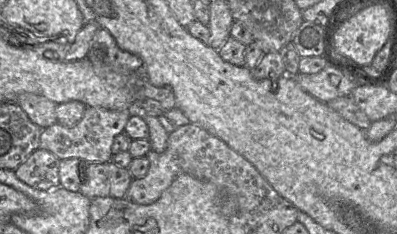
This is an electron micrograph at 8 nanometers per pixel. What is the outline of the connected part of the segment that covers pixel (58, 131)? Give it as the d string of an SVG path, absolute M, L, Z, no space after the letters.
M86 107L83 117L76 125L71 127L65 127L59 124L58 122L56 122L53 125L42 129L42 132L40 135L40 148L52 152L60 160L68 159L68 158L77 158L81 160L82 164L87 164L91 162L107 163L111 161L111 158L112 158L111 147L112 147L113 141L118 134L124 132L125 125L128 119L130 118L130 116L132 115L132 113L138 113L138 112L132 112L132 110L110 110L110 109L105 109L101 107Z

